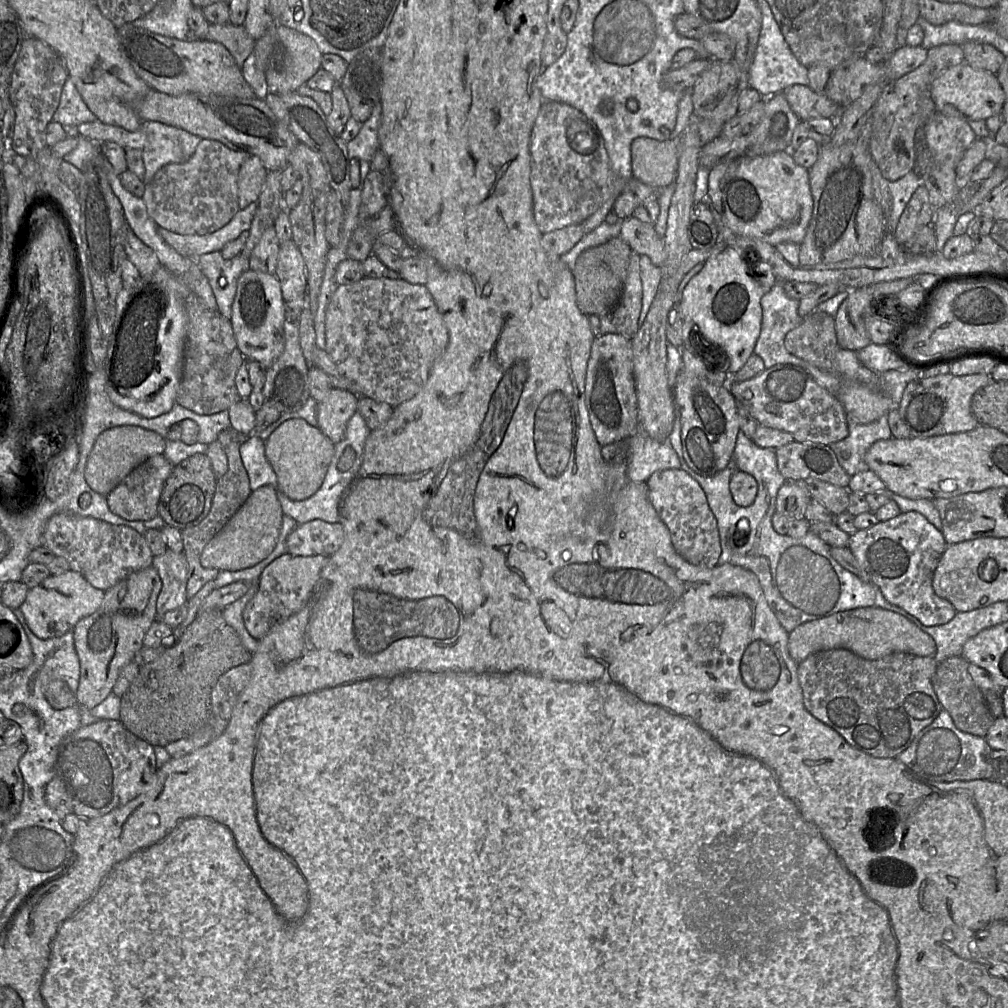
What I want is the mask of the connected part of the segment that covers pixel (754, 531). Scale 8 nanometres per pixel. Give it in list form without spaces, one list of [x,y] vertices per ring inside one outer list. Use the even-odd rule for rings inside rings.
[[[739,431],[733,458],[728,466],[717,474],[705,477],[692,470],[685,461],[680,461],[681,469],[695,479],[706,494],[709,507],[716,520],[721,544],[721,555],[717,565],[732,564],[741,566],[753,572],[759,579],[764,596],[769,607],[777,617],[782,627],[792,632],[798,626],[814,620],[829,617],[835,613],[860,607],[876,606],[878,588],[870,581],[865,581],[856,574],[843,568],[831,555],[830,546],[815,533],[809,531],[802,538],[792,538],[789,535],[778,534],[772,524],[772,517],[776,512],[776,499],[779,489],[787,481],[780,473],[777,465],[776,449],[757,446],[743,431]],[[741,471],[752,475],[758,483],[758,493],[754,503],[748,507],[738,506],[730,492],[729,483],[734,472]],[[746,519],[749,524],[749,536],[743,534],[747,540],[739,544],[735,539],[737,524]]]

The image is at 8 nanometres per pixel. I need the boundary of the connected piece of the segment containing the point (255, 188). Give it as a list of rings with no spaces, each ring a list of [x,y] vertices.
[[[250,155],[242,164],[238,174],[238,199],[240,209],[257,202],[265,185],[269,171],[258,156]]]

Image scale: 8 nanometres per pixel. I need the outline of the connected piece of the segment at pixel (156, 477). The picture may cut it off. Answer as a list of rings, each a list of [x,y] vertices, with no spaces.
[[[163,454],[154,455],[133,469],[107,496],[112,513],[129,521],[148,521],[158,515],[158,503],[166,479],[173,470]]]

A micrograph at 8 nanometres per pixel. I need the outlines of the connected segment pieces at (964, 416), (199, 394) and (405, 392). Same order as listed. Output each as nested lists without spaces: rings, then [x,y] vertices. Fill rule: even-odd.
[[[946,374],[931,378],[919,378],[909,382],[897,410],[909,428],[910,438],[927,438],[968,432],[978,427],[979,422],[971,412],[971,400],[979,389],[993,381],[991,376],[986,374],[964,376]]]
[[[195,293],[187,297],[185,309],[188,330],[176,404],[200,415],[212,415],[229,410],[233,404],[241,400],[235,378],[240,366],[246,363],[237,346],[232,324],[219,311],[207,308]]]
[[[363,277],[357,282],[340,285],[326,311],[325,351],[349,381],[348,390],[358,396],[388,403],[394,408],[424,388],[433,364],[443,354],[448,342],[448,329],[427,287],[401,278]]]

